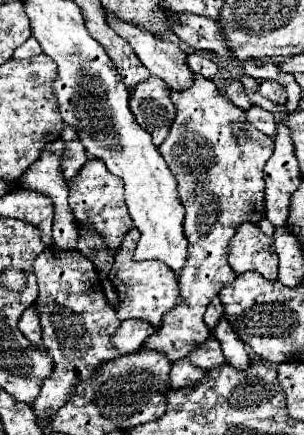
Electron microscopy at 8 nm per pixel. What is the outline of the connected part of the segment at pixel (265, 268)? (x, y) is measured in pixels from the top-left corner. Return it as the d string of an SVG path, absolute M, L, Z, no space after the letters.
M244 222L228 244L228 264L234 270L254 270L268 280L276 280L278 254L272 236L266 236L256 224Z

